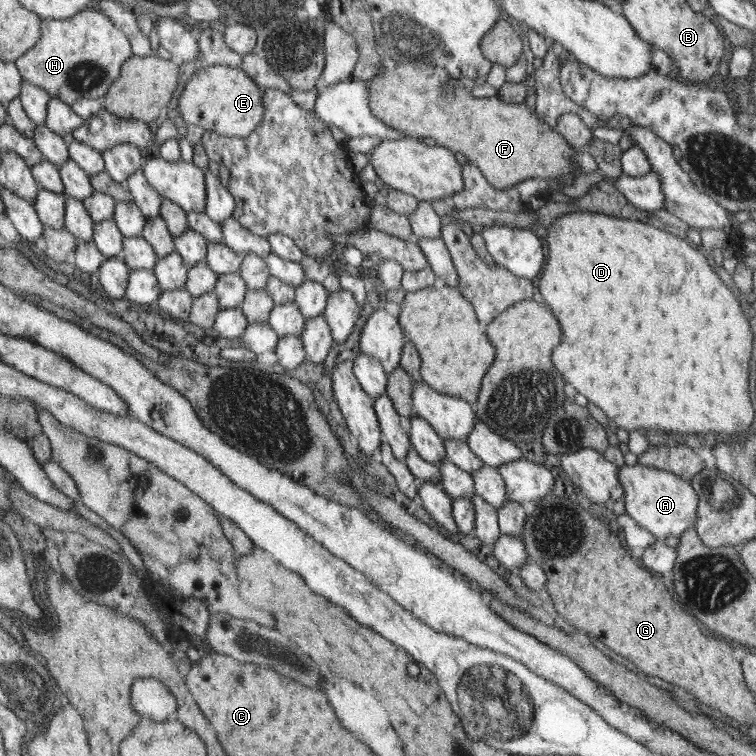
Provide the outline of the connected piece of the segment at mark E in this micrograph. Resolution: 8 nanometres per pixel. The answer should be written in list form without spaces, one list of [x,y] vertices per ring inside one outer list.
[[[214,65],[196,71],[179,99],[179,111],[187,124],[202,126],[205,130],[222,136],[244,139],[252,134],[266,111],[264,90],[240,66]]]

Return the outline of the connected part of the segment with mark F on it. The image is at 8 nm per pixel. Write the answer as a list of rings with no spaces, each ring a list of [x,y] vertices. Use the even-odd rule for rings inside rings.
[[[412,59],[409,64],[399,64],[396,63],[394,70],[392,72],[388,72],[388,68],[381,66],[379,70],[379,74],[375,74],[371,80],[366,81],[369,84],[369,89],[371,90],[371,108],[373,113],[379,119],[382,119],[386,124],[390,125],[392,128],[398,129],[402,131],[405,136],[412,136],[414,138],[424,139],[424,138],[434,138],[438,145],[441,147],[446,147],[450,149],[453,153],[460,152],[465,155],[468,161],[476,162],[480,167],[480,170],[483,172],[483,175],[487,178],[488,184],[494,188],[494,190],[506,190],[509,188],[513,188],[524,180],[528,180],[528,178],[544,178],[548,182],[552,180],[559,180],[559,178],[563,178],[563,176],[569,176],[571,172],[573,172],[573,168],[576,163],[571,161],[576,155],[576,152],[573,152],[573,148],[571,144],[556,130],[556,128],[552,128],[548,123],[545,123],[536,113],[535,110],[526,105],[525,101],[521,103],[507,103],[503,101],[497,95],[494,95],[490,98],[484,97],[474,97],[471,91],[468,88],[460,87],[460,86],[451,86],[449,84],[449,80],[454,79],[449,76],[449,72],[445,68],[440,68],[439,66],[433,66],[431,63],[423,62],[421,59]]]

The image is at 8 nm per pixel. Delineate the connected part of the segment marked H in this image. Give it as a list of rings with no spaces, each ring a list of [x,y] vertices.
[[[92,8],[88,9],[86,12],[79,12],[79,14],[76,16],[71,16],[71,18],[60,20],[54,20],[52,18],[42,19],[42,35],[39,43],[37,43],[35,47],[31,49],[31,51],[26,53],[26,55],[20,57],[20,59],[17,59],[15,61],[15,65],[20,71],[21,77],[24,81],[28,81],[30,84],[44,88],[51,98],[60,98],[60,100],[63,100],[65,103],[68,103],[71,106],[75,100],[80,100],[84,97],[89,99],[102,99],[102,97],[107,94],[109,89],[113,86],[113,83],[116,83],[117,80],[119,80],[121,68],[123,68],[123,64],[133,56],[132,52],[133,51],[126,34],[124,34],[124,32],[122,32],[102,11]]]

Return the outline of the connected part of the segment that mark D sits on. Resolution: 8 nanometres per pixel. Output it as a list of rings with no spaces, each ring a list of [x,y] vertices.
[[[580,210],[549,219],[546,232],[550,259],[540,276],[538,288],[545,304],[552,312],[556,312],[556,316],[560,316],[560,324],[564,324],[564,344],[552,352],[552,360],[556,360],[556,368],[568,376],[568,382],[592,404],[602,408],[606,416],[628,416],[638,428],[652,428],[652,431],[658,428],[670,430],[669,434],[682,432],[689,436],[696,434],[698,437],[708,432],[718,432],[720,437],[728,434],[745,435],[755,416],[748,390],[748,364],[754,346],[754,334],[740,299],[714,273],[701,249],[692,246],[679,232],[664,231],[664,227],[655,223],[621,219],[603,213],[584,213]]]

